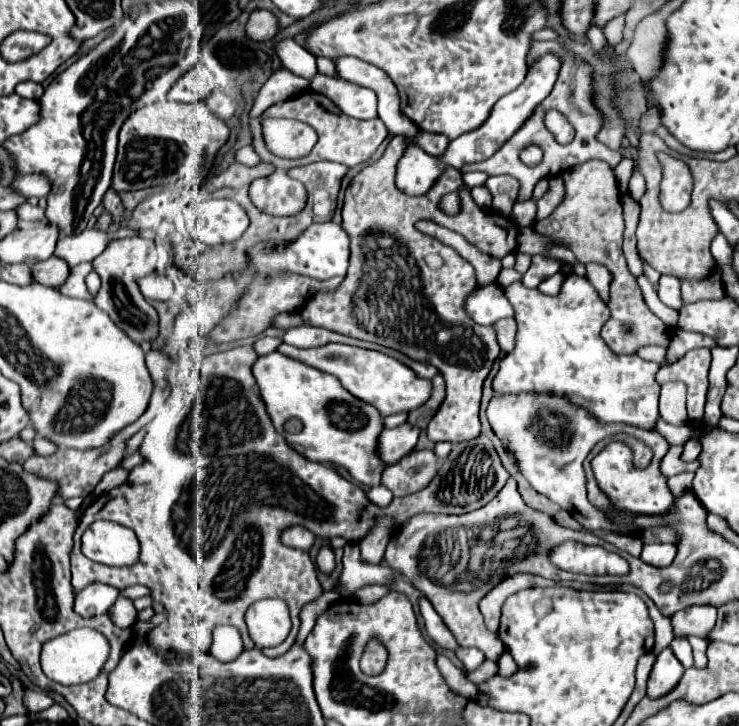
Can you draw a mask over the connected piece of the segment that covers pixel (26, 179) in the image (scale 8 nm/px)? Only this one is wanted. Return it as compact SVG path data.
M29 174L29 176L19 176L13 182L13 188L17 192L21 192L23 196L37 196L37 198L45 198L49 194L49 180L45 180L45 176L37 176L37 174Z

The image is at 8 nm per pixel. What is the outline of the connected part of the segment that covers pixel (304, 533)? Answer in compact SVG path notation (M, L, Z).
M293 526L293 528L287 528L287 530L283 532L281 542L283 542L285 546L299 548L299 550L305 550L305 552L307 552L307 550L313 546L315 536L313 536L307 528L303 528L303 526Z

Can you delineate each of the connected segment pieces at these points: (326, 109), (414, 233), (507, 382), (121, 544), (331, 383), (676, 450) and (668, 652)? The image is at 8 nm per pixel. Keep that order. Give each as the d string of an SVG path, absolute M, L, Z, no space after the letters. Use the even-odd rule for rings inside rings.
M307 90L307 92L303 92L295 98L289 98L289 100L283 100L283 102L277 102L277 104L269 106L261 116L253 118L251 120L251 136L253 136L253 148L261 156L261 160L271 162L279 170L287 172L287 168L291 168L291 166L305 166L305 164L317 162L317 160L331 160L331 162L339 162L339 164L345 164L345 166L363 164L373 156L377 146L385 140L387 128L385 128L385 124L381 124L379 118L375 118L375 120L357 120L357 118L351 118L351 116L345 116L327 96L321 96L319 92ZM265 118L297 118L297 120L313 126L319 140L317 140L315 148L311 150L311 154L305 156L305 158L297 158L297 160L281 160L279 156L273 156L265 146L263 132L259 130L261 120L265 120Z
M419 132L413 140L405 136L393 136L389 142L385 154L373 162L367 164L361 172L355 174L351 180L349 188L345 190L345 204L343 204L343 228L347 230L351 238L351 260L349 260L349 270L343 280L343 284L333 290L333 292L317 292L317 296L309 298L309 302L303 306L301 316L313 326L329 328L333 332L341 332L359 340L375 342L393 350L399 350L401 354L409 356L411 360L427 362L433 364L439 374L445 378L447 384L447 396L441 404L441 408L435 412L433 420L427 426L427 438L433 442L467 442L479 436L479 400L481 400L481 386L483 380L487 378L495 358L499 356L501 348L495 338L495 328L493 326L479 326L477 322L471 320L471 316L465 312L465 300L478 288L475 271L469 262L465 262L451 246L445 246L441 242L435 242L435 238L425 236L415 228L415 222L419 220L433 220L439 226L451 228L465 236L471 244L475 244L481 252L487 252L491 256L503 258L509 252L517 248L517 226L513 224L511 218L505 218L497 212L481 210L471 194L469 188L463 188L461 172L447 168L445 176L433 184L433 188L425 196L407 196L395 186L395 172L397 172L397 162L405 154L405 148L409 144L419 144L425 152L431 152L433 156L443 156L445 148L449 144L449 138L443 134L433 134L429 132ZM457 192L461 200L461 212L451 216L441 212L439 202L445 194ZM429 256L439 256L441 264L439 266L429 266L427 258Z
M567 272L557 296L545 296L545 294L541 294L541 292L537 292L537 290L525 288L525 286L519 284L519 282L513 282L513 284L509 284L509 286L505 288L505 296L507 296L507 300L513 304L513 308L515 308L515 312L517 312L515 320L517 320L517 324L519 324L519 332L517 332L517 346L515 346L515 350L509 352L509 354L501 360L501 368L499 368L499 372L497 372L495 380L493 380L493 390L495 390L495 392L499 392L499 394L555 392L555 394L559 394L559 396L567 396L567 398L569 398L573 404L577 404L577 406L585 406L585 408L591 410L593 416L597 416L601 422L625 422L625 424L633 424L633 426L639 426L639 428L655 428L655 420L659 418L659 408L657 408L657 404L659 404L659 386L657 386L657 382L655 382L655 374L657 374L659 366L657 366L655 362L647 362L647 360L639 358L637 354L635 354L635 356L617 356L617 354L609 352L607 344L605 344L603 338L599 336L601 326L609 320L609 308L607 308L607 304L599 298L599 294L595 292L595 288L589 284L587 278L577 276L575 272Z
M97 520L82 536L82 553L101 564L113 562L113 566L131 566L139 560L139 540L137 536L117 524Z
M271 352L267 356L261 356L253 366L253 376L261 388L261 398L267 406L267 412L273 420L275 430L287 440L289 446L297 448L299 454L307 456L313 462L331 462L331 464L347 468L349 474L361 484L367 484L367 486L381 484L385 462L377 454L377 438L383 430L383 416L377 412L373 404L361 402L359 398L349 394L335 376L325 374L317 368L311 368L299 360L293 360L281 352ZM291 420L301 422L299 432L295 432L295 428L289 428Z
M671 445L669 452L665 454L665 458L663 458L663 462L661 462L661 472L663 472L667 478L673 476L673 474L679 474L679 472L696 472L699 467L697 460L691 463L683 462L683 460L681 460L681 452L683 452L683 445Z
M665 648L657 656L657 662L651 670L651 676L649 676L649 682L647 682L647 696L649 698L661 698L661 696L669 694L679 684L683 672L685 672L685 668L673 656L673 650Z

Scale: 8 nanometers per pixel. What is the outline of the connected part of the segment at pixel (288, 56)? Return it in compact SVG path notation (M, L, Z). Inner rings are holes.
M281 40L277 44L277 56L281 58L281 64L291 70L293 74L307 78L317 72L315 56L311 56L303 46L299 46L295 40Z

